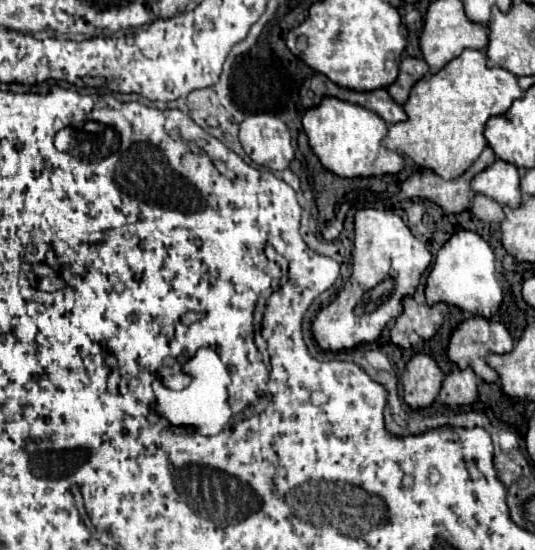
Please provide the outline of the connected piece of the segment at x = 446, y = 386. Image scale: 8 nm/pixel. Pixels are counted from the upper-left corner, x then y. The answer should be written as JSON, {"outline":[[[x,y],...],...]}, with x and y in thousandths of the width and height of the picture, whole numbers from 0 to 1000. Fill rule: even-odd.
{"outline":[[[882,669],[841,676],[822,709],[822,727],[837,738],[871,738],[882,735],[893,720],[893,687]]]}

